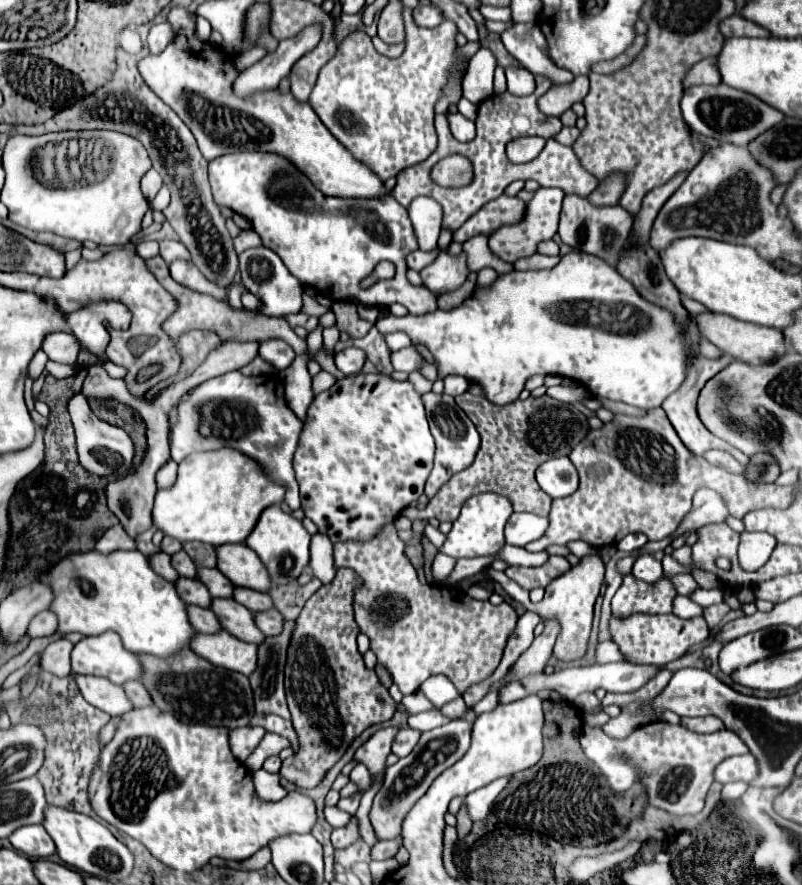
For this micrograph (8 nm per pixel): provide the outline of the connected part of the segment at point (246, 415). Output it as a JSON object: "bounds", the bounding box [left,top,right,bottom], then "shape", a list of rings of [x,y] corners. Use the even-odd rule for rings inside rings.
{"bounds":[171,372,303,510],"shape":[[[227,372],[199,384],[177,406],[177,424],[173,426],[171,436],[171,458],[181,462],[191,452],[233,448],[253,458],[267,478],[281,484],[285,488],[285,504],[291,510],[297,510],[301,500],[291,464],[301,428],[303,422],[287,406],[281,378],[275,378],[275,390],[271,392],[271,376],[243,376],[241,372]]]}

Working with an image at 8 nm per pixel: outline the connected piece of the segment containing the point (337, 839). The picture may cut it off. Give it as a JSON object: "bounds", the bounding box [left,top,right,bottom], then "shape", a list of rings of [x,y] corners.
{"bounds":[331,816,361,850],"shape":[[[353,816],[353,818],[349,820],[347,826],[337,828],[337,830],[333,830],[333,834],[331,834],[331,842],[333,842],[333,846],[335,846],[337,850],[355,844],[359,838],[361,838],[361,834],[359,834],[359,822],[357,822],[357,816]]]}

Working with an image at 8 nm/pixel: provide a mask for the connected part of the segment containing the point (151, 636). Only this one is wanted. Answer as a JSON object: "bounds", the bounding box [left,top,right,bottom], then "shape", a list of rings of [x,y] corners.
{"bounds":[39,550,197,658],"shape":[[[119,550],[109,556],[101,556],[97,552],[69,556],[39,580],[49,582],[55,590],[55,600],[49,610],[53,610],[59,618],[59,628],[57,628],[59,632],[81,632],[85,636],[97,636],[107,630],[113,630],[121,636],[123,646],[127,650],[135,654],[153,654],[157,658],[179,656],[183,650],[191,648],[191,642],[197,636],[187,614],[187,604],[179,598],[175,584],[155,574],[151,570],[149,560],[139,550],[131,552]]]}

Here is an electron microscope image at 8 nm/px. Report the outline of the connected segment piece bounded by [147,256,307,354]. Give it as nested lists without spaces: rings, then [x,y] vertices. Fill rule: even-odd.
[[[155,256],[151,260],[147,260],[147,268],[155,274],[155,278],[159,280],[159,284],[175,298],[177,302],[177,310],[163,322],[163,332],[171,338],[171,340],[179,340],[183,334],[191,332],[191,330],[211,330],[215,332],[219,338],[231,338],[231,340],[267,340],[267,338],[283,338],[287,340],[287,344],[291,344],[295,348],[297,354],[303,354],[307,350],[307,344],[303,338],[299,338],[293,328],[289,326],[289,322],[285,318],[263,318],[263,320],[253,320],[253,314],[249,314],[245,310],[233,312],[229,308],[227,302],[217,302],[211,296],[193,292],[181,284],[177,284],[171,276],[169,276],[169,268],[163,262],[161,256]]]

